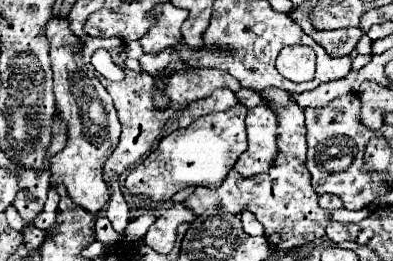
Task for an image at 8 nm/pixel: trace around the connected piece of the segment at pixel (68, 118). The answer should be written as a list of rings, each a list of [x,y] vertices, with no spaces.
[[[52,17],[46,25],[46,37],[50,43],[50,59],[54,69],[54,97],[60,117],[68,125],[66,147],[50,159],[52,183],[64,183],[74,203],[96,215],[106,209],[110,201],[108,185],[102,179],[102,167],[118,145],[120,121],[114,111],[112,99],[98,77],[86,69],[82,61],[82,41],[68,29],[68,19]]]

